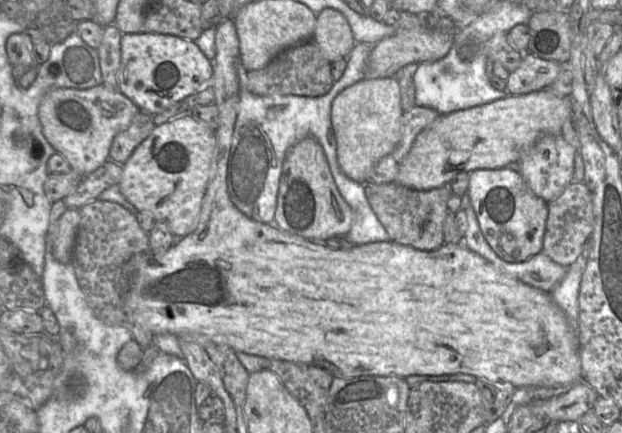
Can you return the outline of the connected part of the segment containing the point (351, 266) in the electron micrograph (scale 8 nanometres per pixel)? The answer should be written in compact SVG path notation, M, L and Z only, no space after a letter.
M232 17L223 19L222 22L216 28L215 34L215 47L216 47L216 56L212 61L213 66L213 75L211 79L211 84L214 88L215 93L215 101L214 104L218 108L218 125L215 131L216 135L216 146L214 150L213 159L211 162L210 168L210 180L206 188L205 195L203 197L201 211L199 215L199 219L196 225L196 228L185 237L182 238L179 244L175 246L171 246L162 256L155 256L150 251L150 258L144 261L140 268L137 270L135 275L128 284L128 287L123 294L123 307L124 311L128 316L132 316L135 321L137 321L143 328L148 329L153 333L153 335L169 333L178 336L181 338L182 336L189 336L189 335L196 335L201 334L209 337L213 342L217 344L223 344L231 347L235 352L244 352L251 355L257 355L269 359L278 359L284 360L289 362L294 362L298 364L305 364L305 365L314 365L320 368L323 368L330 372L334 377L341 377L341 378L356 378L360 376L396 376L406 378L412 375L446 375L446 374L469 374L474 375L478 379L482 379L484 381L491 381L495 384L501 385L511 385L515 389L519 388L526 388L526 387L571 387L579 381L582 381L582 368L581 368L581 359L579 354L579 337L578 334L575 333L569 326L568 321L564 312L555 304L552 300L550 293L538 289L536 287L530 286L516 278L510 277L507 274L502 273L497 268L495 268L490 262L486 259L478 255L477 253L469 250L463 243L446 243L443 244L441 247L431 250L419 250L411 246L402 245L397 242L393 241L379 241L379 242L372 242L372 243L365 243L356 245L355 247L349 250L343 249L332 249L327 247L324 244L324 241L312 241L305 239L301 236L294 235L292 233L283 231L273 223L265 224L262 222L258 222L253 220L242 212L240 212L230 200L228 190L227 190L227 169L228 169L228 161L232 143L232 135L234 130L234 125L237 117L238 112L238 104L240 98L240 83L239 77L237 74L237 66L239 64L239 39L237 36L235 23Z

